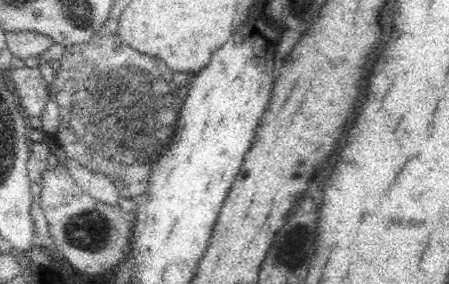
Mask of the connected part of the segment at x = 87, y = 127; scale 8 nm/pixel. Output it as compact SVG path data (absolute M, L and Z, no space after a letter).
M106 26L102 28L101 32L95 34L88 43L71 45L65 48L61 56L61 69L54 76L55 80L53 83L57 93L54 96L54 100L56 101L60 116L55 138L57 139L57 147L61 159L75 160L92 173L105 175L116 186L121 197L138 200L144 188L147 188L147 180L149 180L151 167L159 160L161 155L165 154L166 148L168 147L167 144L170 143L171 137L175 135L180 110L184 105L183 100L179 98L179 92L177 92L175 84L173 84L174 73L167 68L167 64L163 64L163 60L156 60L155 57L138 53L135 49L127 46L127 43L123 42L117 31L113 33Z

